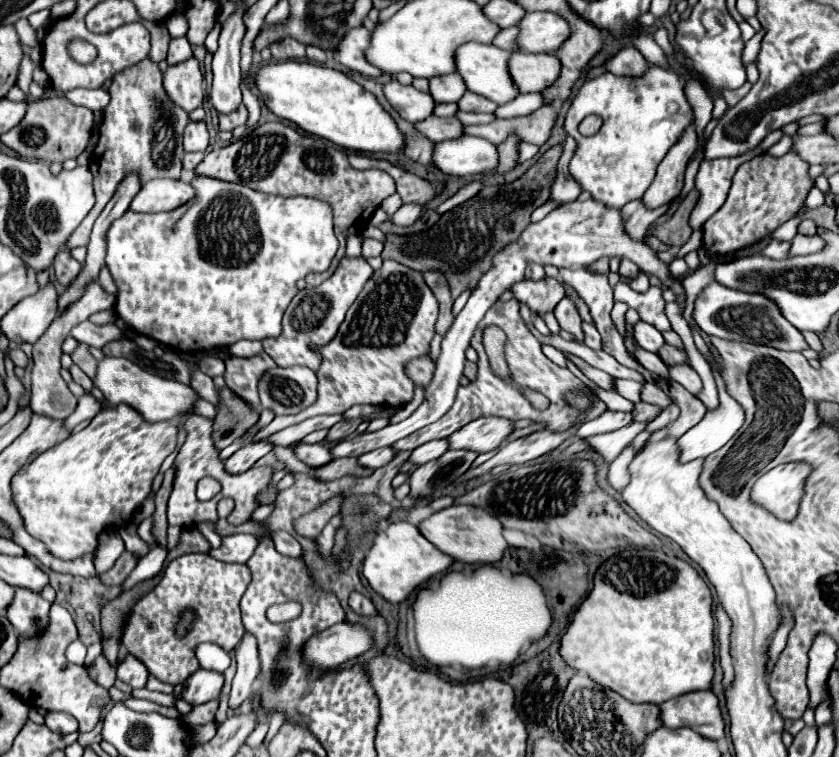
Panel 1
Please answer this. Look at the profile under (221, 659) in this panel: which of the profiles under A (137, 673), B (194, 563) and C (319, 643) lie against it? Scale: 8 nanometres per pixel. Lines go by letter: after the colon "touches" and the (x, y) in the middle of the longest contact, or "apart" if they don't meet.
A: apart
B: touches (202, 643)
C: apart

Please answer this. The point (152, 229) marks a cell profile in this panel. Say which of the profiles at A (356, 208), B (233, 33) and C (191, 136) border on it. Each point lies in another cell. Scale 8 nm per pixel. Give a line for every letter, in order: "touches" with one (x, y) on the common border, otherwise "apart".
A: touches (287, 197)
B: apart
C: apart

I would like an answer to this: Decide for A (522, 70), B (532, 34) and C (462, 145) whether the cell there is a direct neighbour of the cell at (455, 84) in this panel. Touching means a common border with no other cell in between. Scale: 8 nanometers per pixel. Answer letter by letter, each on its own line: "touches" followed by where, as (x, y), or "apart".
A: apart
B: apart
C: apart

